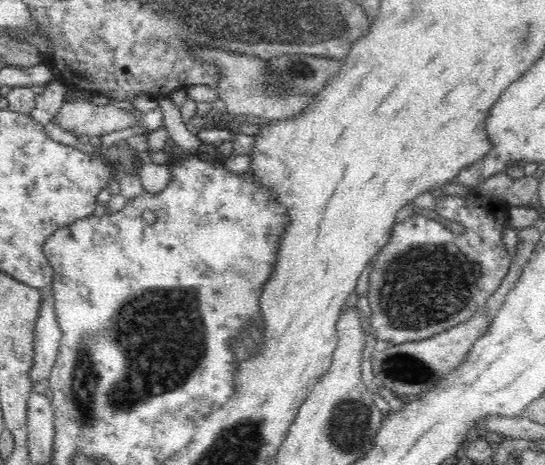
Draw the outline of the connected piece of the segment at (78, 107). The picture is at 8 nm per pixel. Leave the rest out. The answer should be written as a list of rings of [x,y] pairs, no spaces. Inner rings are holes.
[[[87,100],[66,101],[55,114],[53,122],[75,136],[102,136],[125,130],[142,121],[144,114],[133,108],[125,110],[111,104],[93,105]]]

